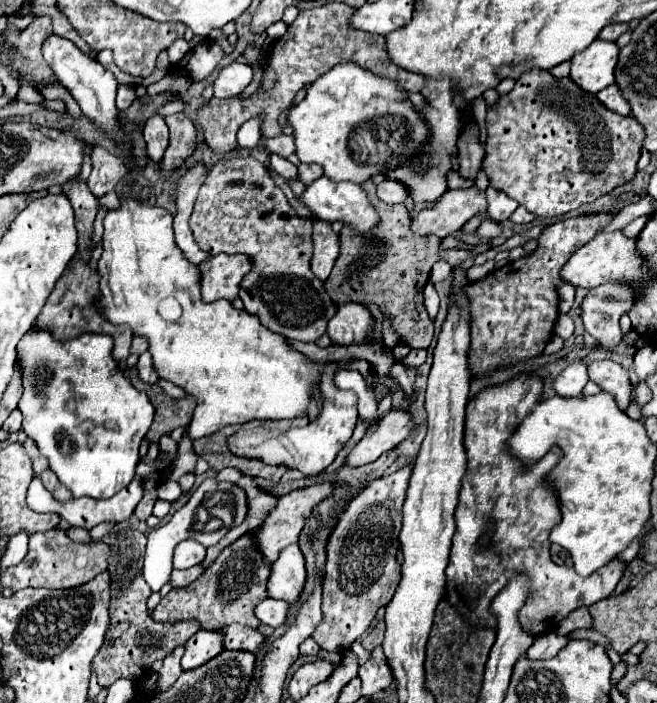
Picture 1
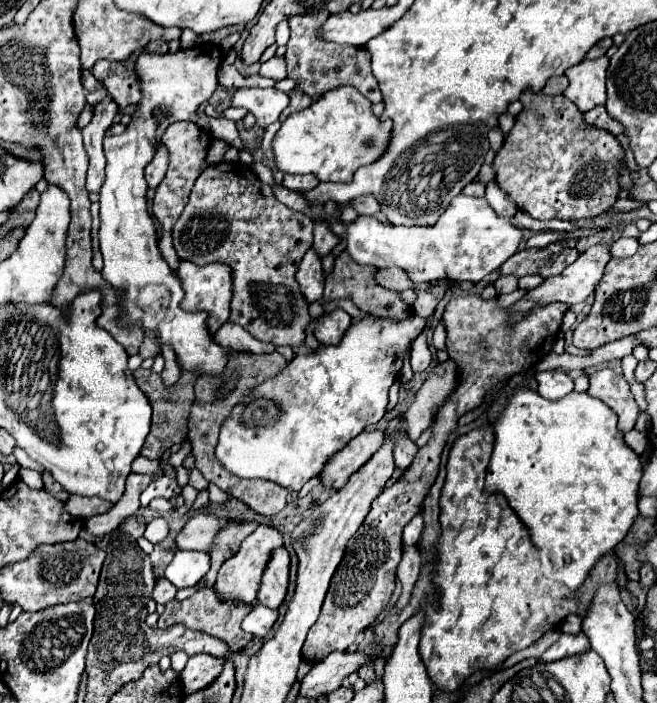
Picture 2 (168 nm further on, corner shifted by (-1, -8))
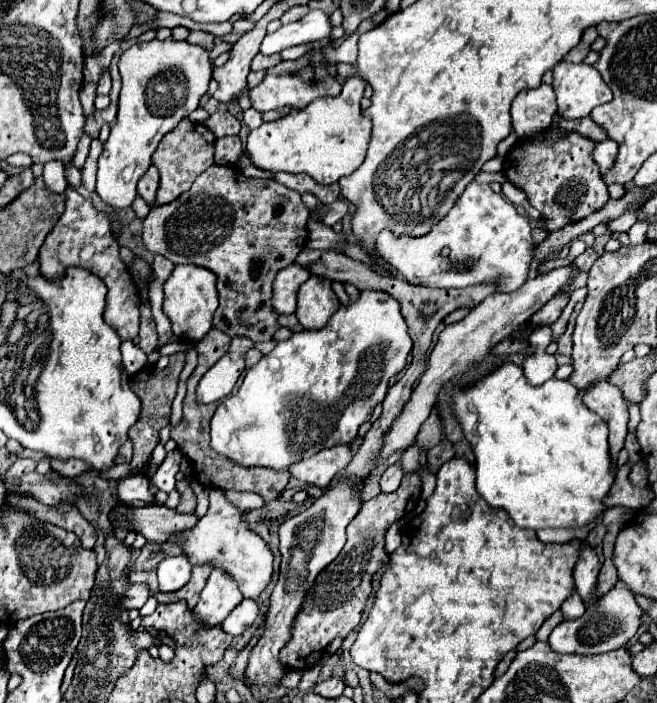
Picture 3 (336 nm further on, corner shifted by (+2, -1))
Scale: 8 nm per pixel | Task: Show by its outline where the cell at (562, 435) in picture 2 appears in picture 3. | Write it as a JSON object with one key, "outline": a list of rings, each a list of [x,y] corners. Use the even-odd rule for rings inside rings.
{"outline":[[[506,362],[496,372],[492,372],[490,376],[486,376],[482,380],[478,380],[468,390],[454,392],[454,412],[456,412],[462,428],[464,428],[466,440],[474,446],[474,456],[476,456],[476,490],[478,490],[478,494],[490,506],[504,508],[508,512],[508,516],[520,528],[530,528],[530,530],[542,530],[542,528],[584,528],[584,526],[590,526],[592,522],[602,518],[602,514],[606,510],[604,496],[608,496],[608,490],[616,482],[616,468],[614,468],[614,462],[612,462],[612,456],[610,456],[610,446],[608,446],[608,426],[606,426],[606,422],[598,414],[592,414],[592,410],[588,410],[588,406],[584,406],[580,392],[568,380],[552,378],[552,380],[544,382],[542,386],[530,386],[526,382],[526,378],[524,378],[522,368]]]}

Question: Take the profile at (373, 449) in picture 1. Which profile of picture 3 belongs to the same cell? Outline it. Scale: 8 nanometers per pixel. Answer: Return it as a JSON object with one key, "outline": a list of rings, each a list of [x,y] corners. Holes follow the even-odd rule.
{"outline":[[[338,444],[334,448],[324,448],[318,454],[310,456],[308,460],[300,460],[298,464],[290,466],[290,476],[298,478],[306,484],[316,484],[326,488],[338,470],[344,470],[352,460],[350,444]]]}

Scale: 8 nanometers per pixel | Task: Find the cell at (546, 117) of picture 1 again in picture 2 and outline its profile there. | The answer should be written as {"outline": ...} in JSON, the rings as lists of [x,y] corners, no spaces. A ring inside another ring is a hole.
{"outline":[[[527,91],[523,93],[521,101],[525,111],[517,117],[515,127],[493,161],[499,187],[517,203],[519,209],[539,221],[581,221],[609,211],[621,191],[617,183],[617,171],[623,165],[623,149],[619,141],[611,137],[611,133],[603,133],[603,129],[591,129],[589,125],[583,125],[583,115],[563,95],[547,97],[543,93]]]}

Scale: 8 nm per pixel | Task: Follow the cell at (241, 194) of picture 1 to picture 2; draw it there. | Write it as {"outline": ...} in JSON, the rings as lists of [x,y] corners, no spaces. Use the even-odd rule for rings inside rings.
{"outline":[[[219,163],[209,165],[191,191],[189,203],[185,205],[181,217],[175,221],[173,229],[173,247],[181,261],[191,261],[195,265],[205,263],[225,263],[231,267],[233,275],[233,299],[229,321],[241,325],[259,341],[273,345],[299,347],[305,341],[305,327],[309,325],[309,305],[295,285],[295,269],[299,261],[313,245],[313,221],[303,213],[297,213],[277,201],[273,187],[261,183],[251,167],[243,163]]]}

